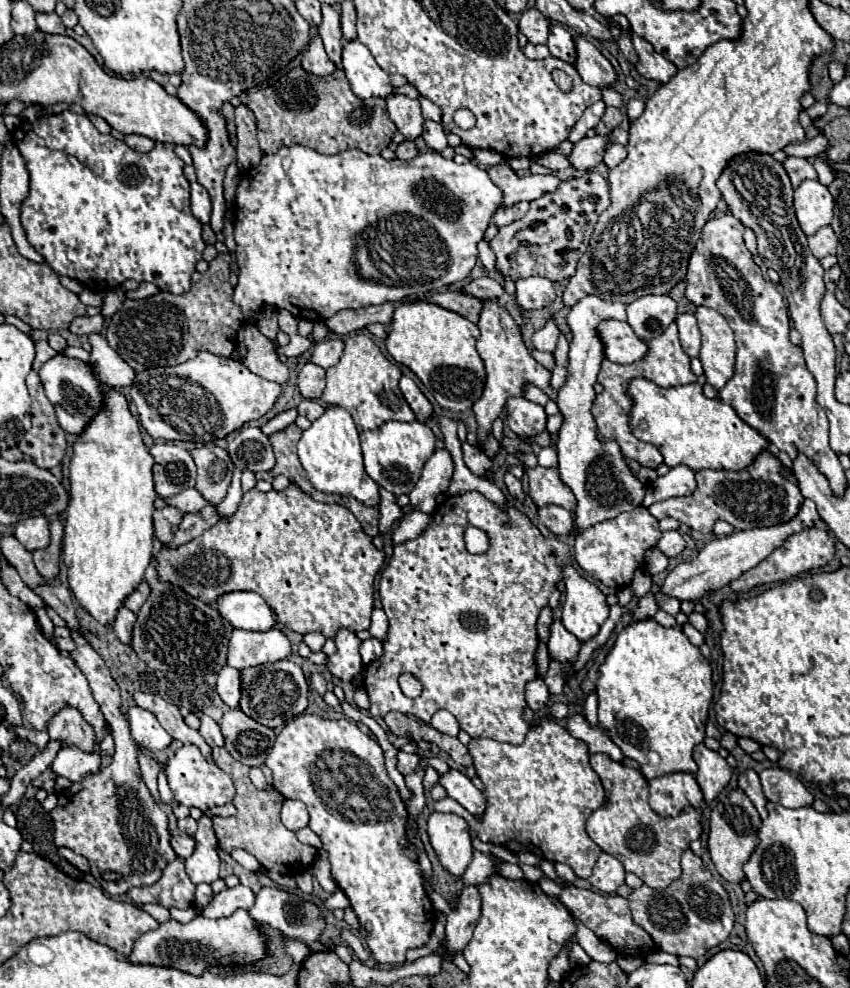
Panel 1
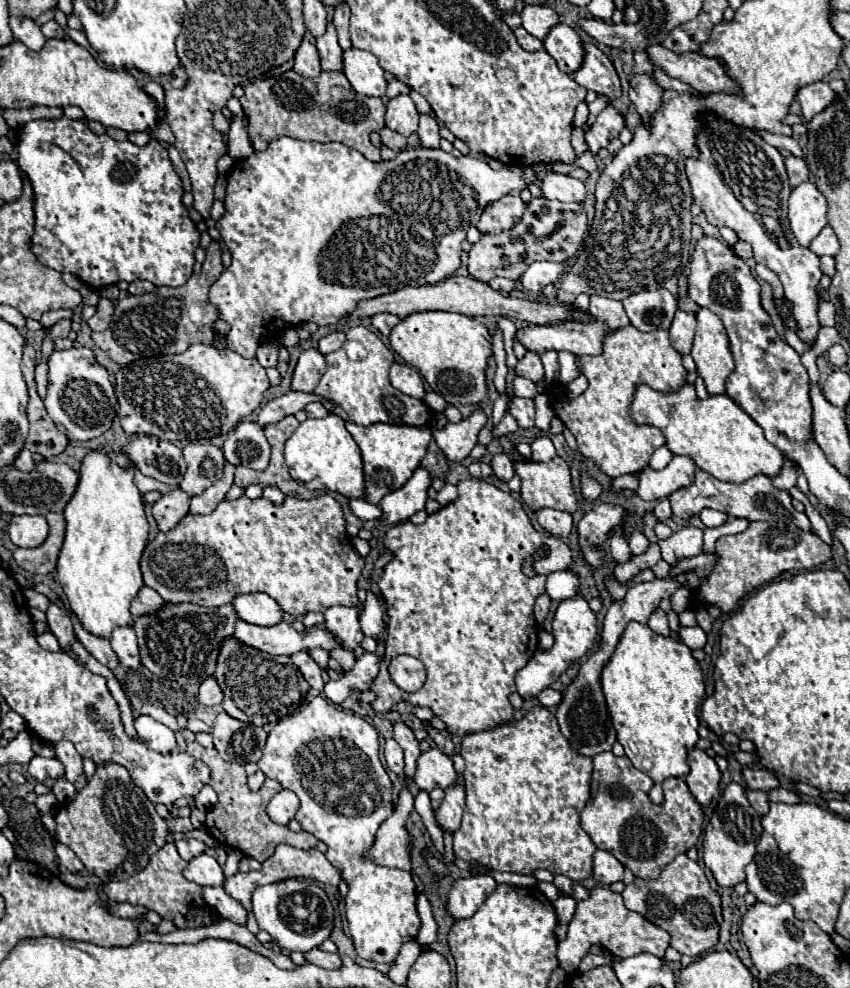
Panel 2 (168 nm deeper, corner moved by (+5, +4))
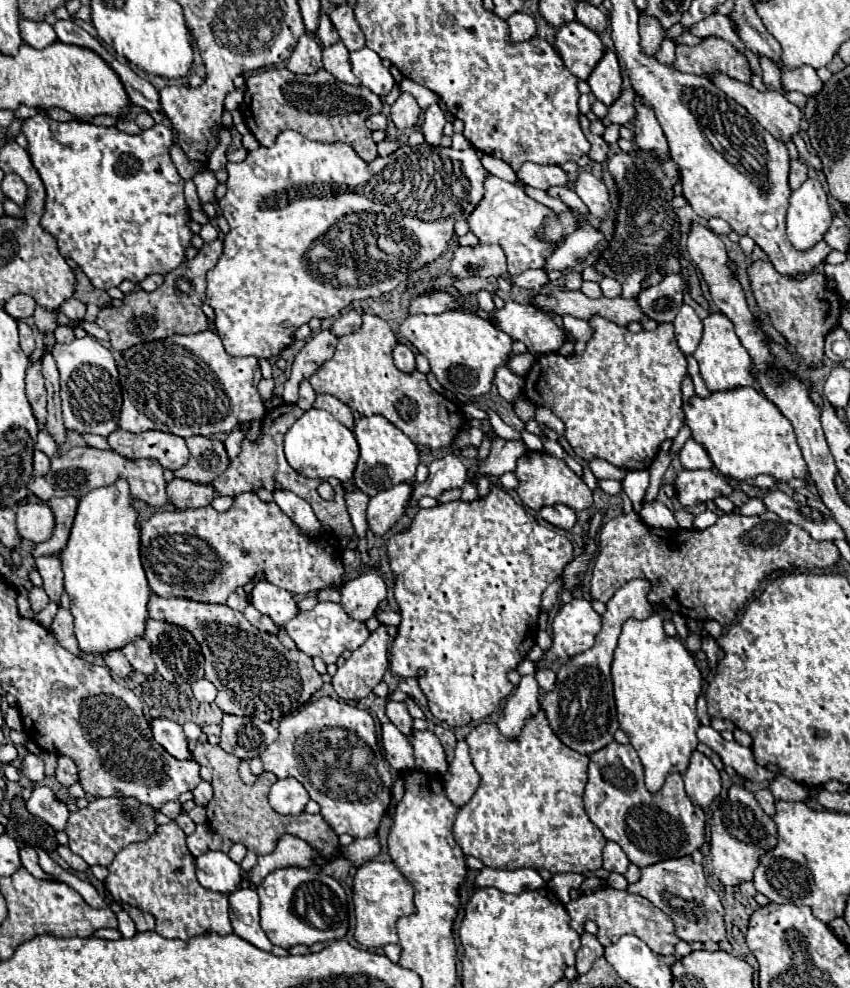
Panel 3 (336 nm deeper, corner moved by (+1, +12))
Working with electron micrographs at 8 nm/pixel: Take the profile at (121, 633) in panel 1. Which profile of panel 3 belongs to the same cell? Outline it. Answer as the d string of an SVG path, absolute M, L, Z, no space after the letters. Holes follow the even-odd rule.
M139 638L133 644L127 644L121 652L125 654L125 658L131 662L131 666L137 672L143 672L145 676L149 676L149 674L155 672L155 662L151 658L151 648L149 648L147 640Z

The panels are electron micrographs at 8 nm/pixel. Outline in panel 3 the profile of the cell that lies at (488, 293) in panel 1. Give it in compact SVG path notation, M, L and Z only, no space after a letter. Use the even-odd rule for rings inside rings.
M525 270L519 276L511 276L509 282L515 284L515 286L521 286L521 288L529 288L529 290L541 290L551 280L549 280L545 270Z

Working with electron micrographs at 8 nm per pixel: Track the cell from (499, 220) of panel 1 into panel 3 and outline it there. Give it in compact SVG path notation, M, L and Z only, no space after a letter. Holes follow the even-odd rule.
M487 176L481 204L477 204L477 208L469 214L467 224L481 244L497 244L503 248L507 258L507 270L511 276L517 276L529 268L545 268L545 260L561 244L561 242L557 244L543 242L543 238L537 238L539 228L545 224L547 218L553 216L557 214L553 214L551 208L529 198L519 186L505 182L497 176Z

